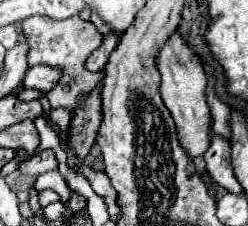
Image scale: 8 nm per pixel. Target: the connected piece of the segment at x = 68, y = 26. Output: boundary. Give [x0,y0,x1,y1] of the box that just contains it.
[22,16,105,112]

